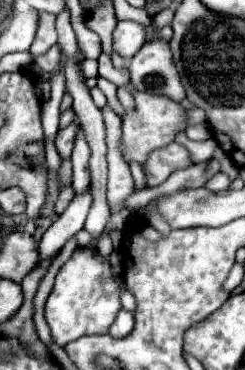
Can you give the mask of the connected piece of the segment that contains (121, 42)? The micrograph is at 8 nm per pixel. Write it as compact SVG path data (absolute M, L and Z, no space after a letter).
M132 20L118 22L112 34L112 48L124 60L130 60L144 46L144 28Z

